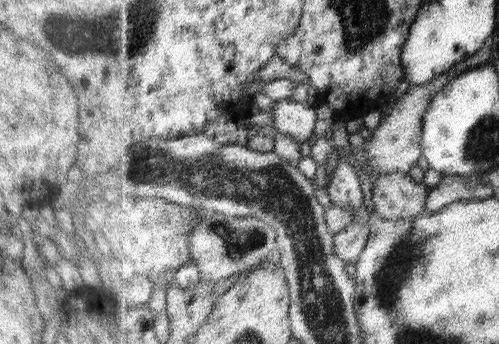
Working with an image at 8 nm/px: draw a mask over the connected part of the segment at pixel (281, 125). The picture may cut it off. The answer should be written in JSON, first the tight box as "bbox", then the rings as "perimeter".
{"bbox":[273,98,317,141],"perimeter":[[[289,98],[277,100],[273,106],[273,130],[279,130],[281,134],[287,134],[297,141],[309,141],[315,133],[317,125],[317,111],[314,105],[290,101]]]}

